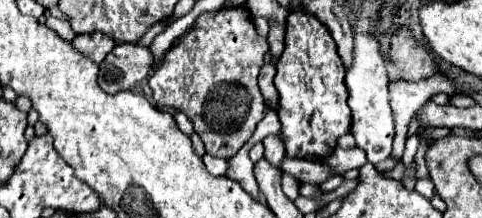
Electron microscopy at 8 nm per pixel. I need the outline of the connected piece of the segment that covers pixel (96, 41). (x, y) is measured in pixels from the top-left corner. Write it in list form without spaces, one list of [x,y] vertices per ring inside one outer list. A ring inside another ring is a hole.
[[[76,35],[72,39],[72,47],[76,51],[80,51],[82,55],[86,55],[88,59],[92,59],[94,63],[102,63],[104,57],[114,49],[116,41],[106,37],[106,35]]]

